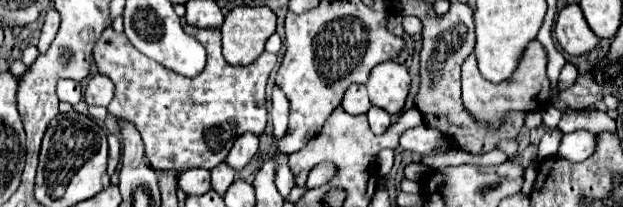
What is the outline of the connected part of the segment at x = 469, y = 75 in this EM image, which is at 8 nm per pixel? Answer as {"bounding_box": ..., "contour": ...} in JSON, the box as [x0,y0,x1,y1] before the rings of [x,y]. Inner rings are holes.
{"bounding_box":[462,40,550,130],"contour":[[[532,40],[526,46],[518,68],[514,70],[514,74],[506,82],[494,84],[494,82],[484,80],[478,66],[476,66],[474,52],[466,58],[466,62],[462,66],[462,102],[464,102],[464,108],[474,118],[476,124],[486,126],[488,130],[500,128],[500,124],[504,122],[508,112],[542,110],[548,104],[548,96],[550,96],[550,84],[546,78],[546,50],[542,48],[542,44],[538,40]]]}

